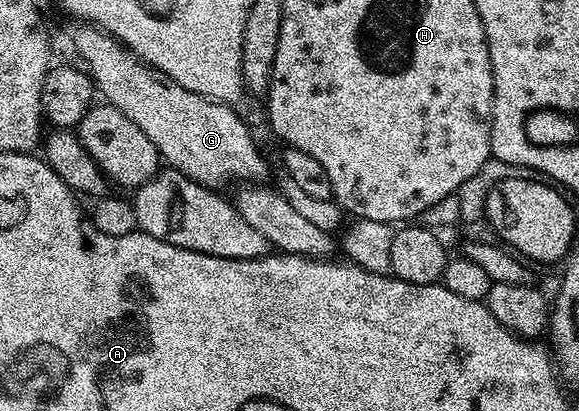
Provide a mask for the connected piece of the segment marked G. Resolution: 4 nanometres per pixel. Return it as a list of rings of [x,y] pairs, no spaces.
[[[75,24],[71,30],[71,42],[79,53],[78,61],[91,75],[91,81],[94,82],[102,101],[106,105],[117,108],[125,116],[129,116],[129,120],[133,120],[133,124],[137,124],[137,128],[141,128],[141,132],[145,132],[145,136],[153,140],[153,144],[159,149],[160,159],[168,167],[180,170],[186,178],[191,178],[197,184],[208,188],[223,188],[219,186],[225,185],[226,182],[255,184],[266,179],[263,177],[267,174],[267,162],[263,159],[263,154],[259,151],[250,128],[243,123],[242,116],[235,111],[238,109],[232,108],[226,102],[217,102],[214,98],[189,92],[189,88],[179,84],[168,74],[154,70],[149,63],[137,57],[113,35],[94,24]]]

